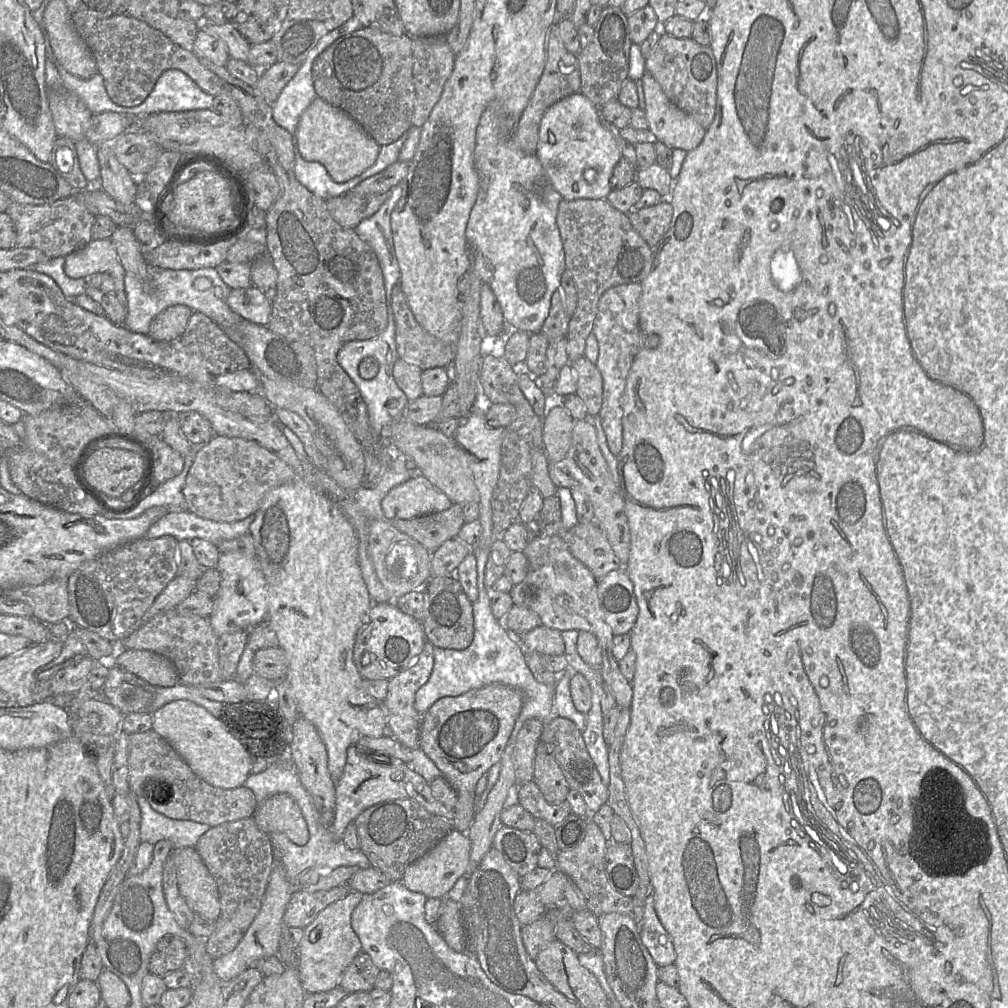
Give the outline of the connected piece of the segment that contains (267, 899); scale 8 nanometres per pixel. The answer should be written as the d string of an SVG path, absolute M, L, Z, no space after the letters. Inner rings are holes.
M274 858L274 866L271 871L268 886L263 896L262 905L256 918L250 925L246 934L230 953L214 959L213 967L222 982L227 982L248 968L254 966L254 963L261 958L277 955L279 942L283 933L283 918L287 904L294 893L294 889L290 884L285 869L280 862Z

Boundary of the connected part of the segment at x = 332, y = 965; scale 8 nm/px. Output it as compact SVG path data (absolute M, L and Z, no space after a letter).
M351 891L344 898L323 909L314 921L304 928L304 936L297 950L299 978L306 994L326 992L338 987L343 972L362 951L361 942L351 926L351 916L363 895Z

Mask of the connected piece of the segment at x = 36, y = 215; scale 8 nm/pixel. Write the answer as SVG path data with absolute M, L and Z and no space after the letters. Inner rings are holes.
M71 196L43 205L20 204L11 202L5 211L13 221L18 247L37 248L49 258L66 257L92 241L91 230L96 216L78 198Z

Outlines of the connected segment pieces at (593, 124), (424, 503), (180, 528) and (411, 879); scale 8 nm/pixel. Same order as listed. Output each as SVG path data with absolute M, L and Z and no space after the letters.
M581 92L571 94L553 105L543 114L535 155L548 175L555 190L564 200L605 199L610 191L610 178L615 165L622 158L613 135L603 126L599 108Z
M424 475L393 487L381 501L387 520L411 519L421 515L447 510L452 501Z
M186 509L171 511L152 524L145 537L156 539L169 535L178 542L200 538L218 546L222 541L250 533L250 525L254 519L255 513L240 521L215 522L201 518Z
M452 828L429 852L405 869L401 881L412 892L424 894L427 898L443 899L456 881L468 873L470 854L471 842L466 833Z

